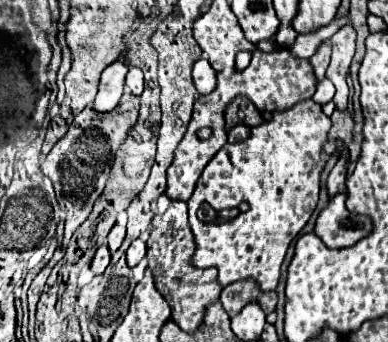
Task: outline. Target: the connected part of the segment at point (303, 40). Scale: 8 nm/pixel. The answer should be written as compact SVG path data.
M342 19L342 21L332 21L332 25L326 25L326 29L320 29L320 31L316 31L316 33L312 33L312 35L298 35L296 37L296 41L294 41L294 45L288 49L294 57L300 57L300 59L310 59L314 53L316 53L316 49L320 47L320 43L324 41L324 39L328 39L328 37L332 37L342 25L346 25L348 23L348 19Z

